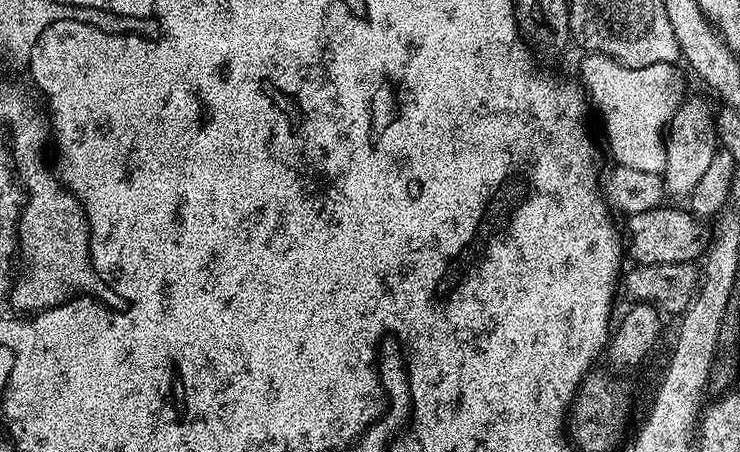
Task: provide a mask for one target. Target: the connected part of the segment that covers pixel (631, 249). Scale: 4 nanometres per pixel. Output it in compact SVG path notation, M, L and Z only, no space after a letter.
M661 206L654 210L634 213L627 217L626 256L633 265L638 264L687 264L696 262L708 251L709 229L704 229L705 221L680 208Z

